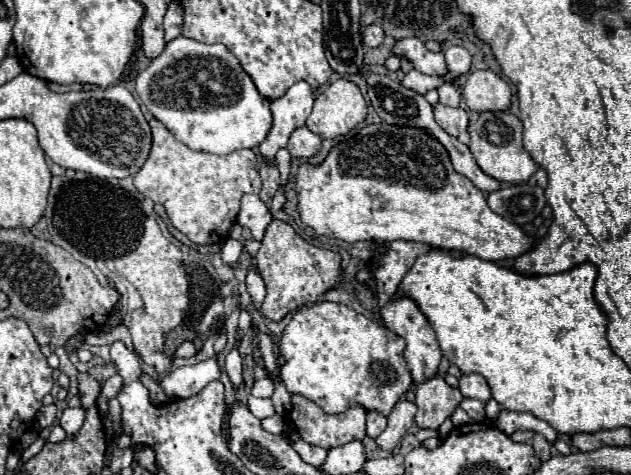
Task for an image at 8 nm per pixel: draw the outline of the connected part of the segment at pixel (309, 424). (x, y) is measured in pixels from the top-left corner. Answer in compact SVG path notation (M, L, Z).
M292 396L292 410L286 414L286 422L296 428L296 432L300 434L302 440L306 440L308 444L322 446L326 450L342 446L342 444L348 444L348 442L356 440L356 436L364 436L366 434L366 410L364 408L350 406L346 412L330 416L330 414L322 412L310 400L304 400L302 396Z

